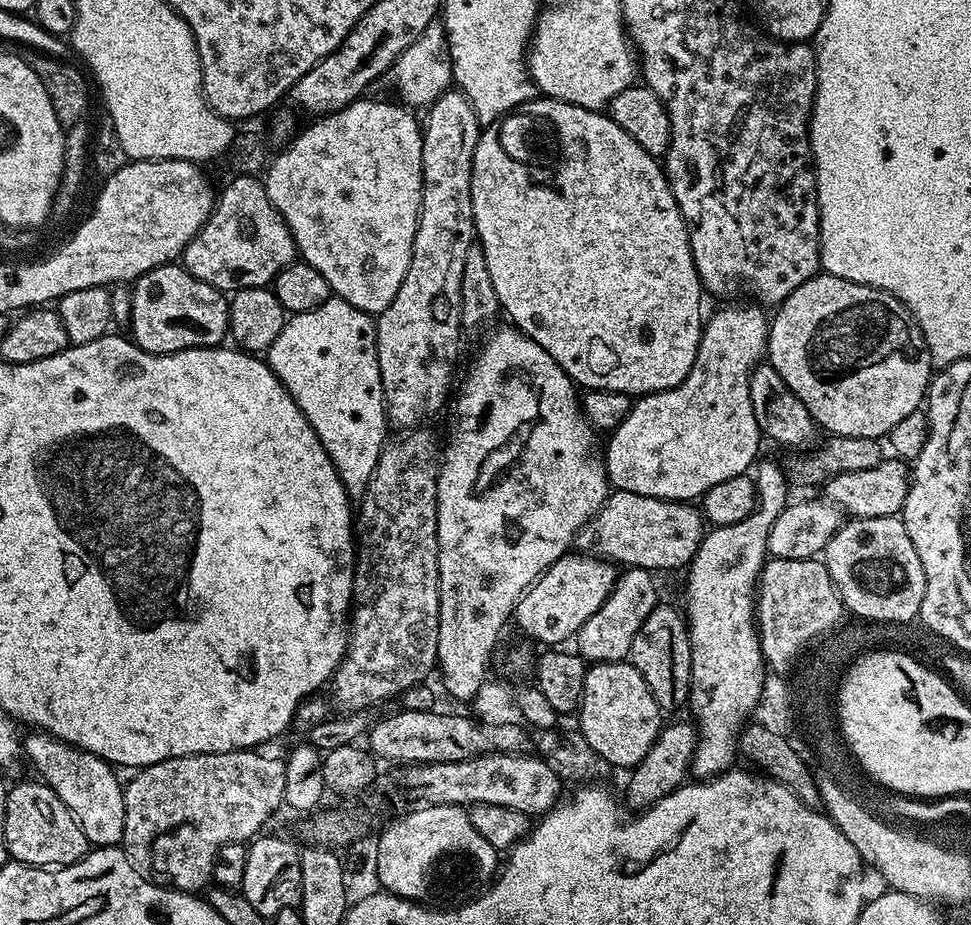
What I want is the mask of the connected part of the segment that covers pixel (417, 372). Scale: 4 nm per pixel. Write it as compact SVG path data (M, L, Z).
M459 90L444 92L427 109L428 121L422 124L422 174L424 197L420 203L420 224L412 247L410 266L394 302L375 317L378 370L382 374L384 412L389 425L396 430L411 430L429 423L431 416L440 412L448 400L448 387L452 384L452 363L460 352L460 295L462 294L462 265L466 250L474 243L472 223L472 159L482 126L476 120L470 102Z

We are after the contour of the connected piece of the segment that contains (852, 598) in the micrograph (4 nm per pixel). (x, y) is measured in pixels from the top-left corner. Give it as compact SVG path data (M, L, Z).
M900 516L861 520L852 518L841 523L840 529L824 548L822 563L834 582L841 604L849 613L853 612L853 617L861 620L889 620L900 624L915 621L919 617L922 598L926 594L926 570L922 570L918 550L914 550L914 542L910 542L910 534L906 534L906 526Z

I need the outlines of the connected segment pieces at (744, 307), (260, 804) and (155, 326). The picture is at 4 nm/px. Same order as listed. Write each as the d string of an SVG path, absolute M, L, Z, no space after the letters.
M747 303L720 308L709 320L707 317L690 374L686 374L678 386L667 388L665 392L641 395L628 416L610 432L608 453L603 453L602 463L613 489L659 500L692 502L695 496L696 499L703 498L710 489L718 486L718 482L745 475L757 463L762 437L754 418L754 406L750 406L748 379L765 355L770 320L767 315L764 317L763 307Z
M260 750L200 752L196 756L172 756L139 769L133 775L136 777L124 784L126 826L122 847L129 860L141 872L150 874L153 881L163 882L179 892L196 894L207 889L213 883L212 871L220 847L230 842L251 841L263 829L260 827L279 810L280 803L285 803L286 793L280 788L278 776L272 778L272 784L258 784L258 776L262 780L260 766L264 762L260 759L264 755Z
M179 263L163 264L142 274L132 284L134 310L131 339L144 352L171 354L187 348L215 348L225 343L229 297L194 278Z

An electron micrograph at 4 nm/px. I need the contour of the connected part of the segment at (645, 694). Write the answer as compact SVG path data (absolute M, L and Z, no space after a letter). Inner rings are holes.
M619 660L592 664L585 671L579 716L578 731L613 769L635 768L642 758L646 758L646 750L650 750L662 727L662 710L658 702L654 702L650 686L642 682L642 674L638 674L631 662Z

